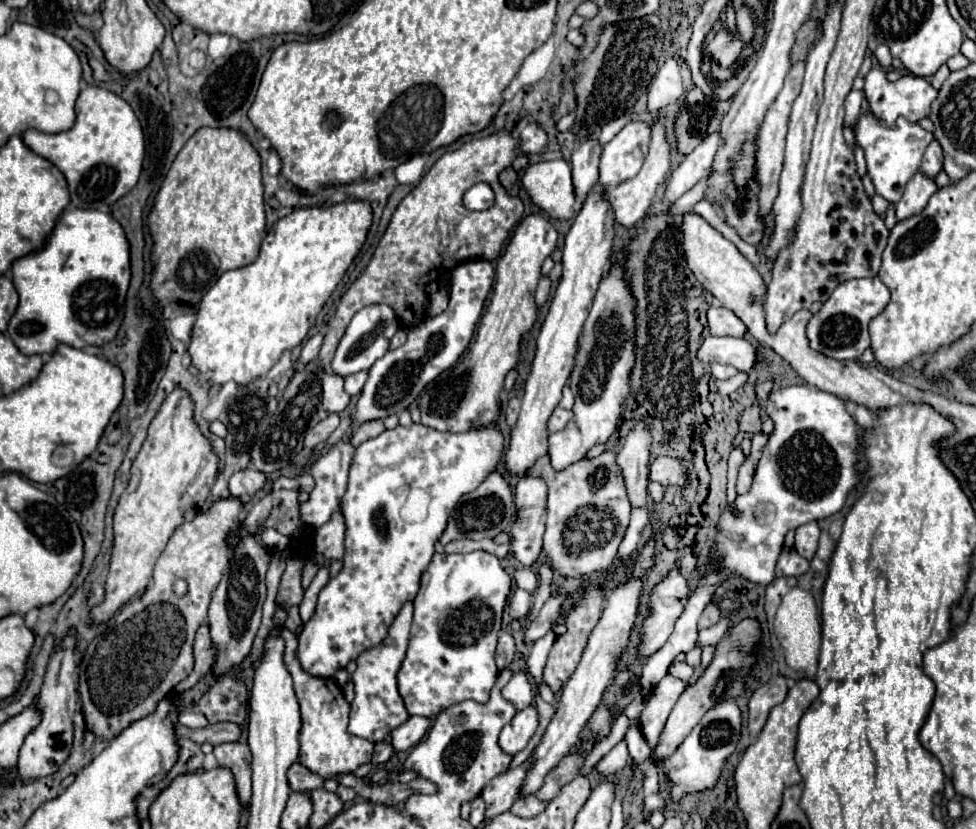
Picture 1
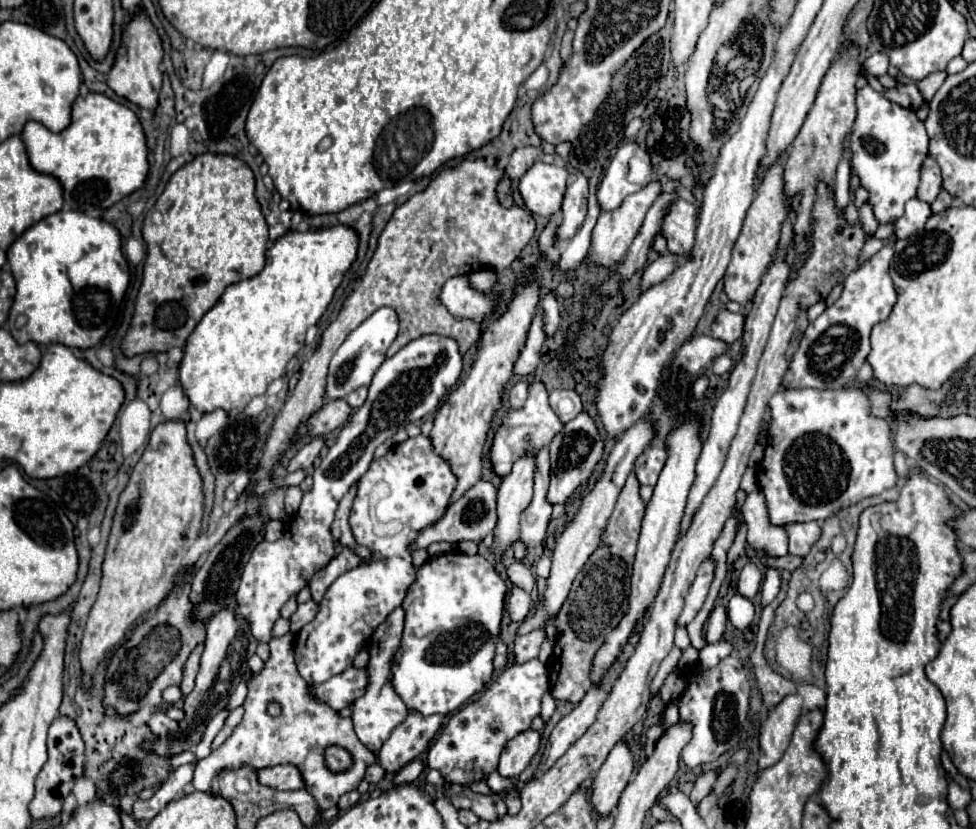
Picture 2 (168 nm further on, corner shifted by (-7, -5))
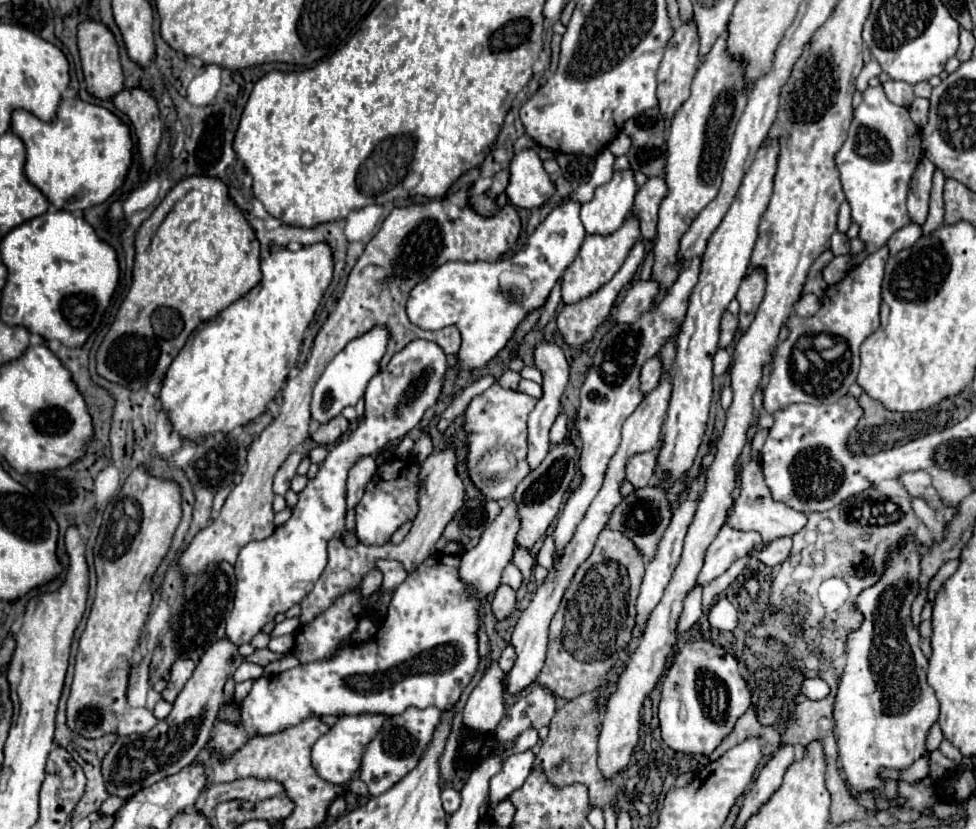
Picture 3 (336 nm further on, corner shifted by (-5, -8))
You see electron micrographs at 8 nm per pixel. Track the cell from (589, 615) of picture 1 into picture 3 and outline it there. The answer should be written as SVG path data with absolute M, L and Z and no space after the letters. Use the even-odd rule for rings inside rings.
M604 528L596 540L592 554L576 570L570 586L564 592L560 608L550 624L546 664L538 676L538 682L546 684L554 692L554 696L572 700L584 692L592 692L594 688L598 688L608 680L610 670L618 660L622 660L624 648L632 640L632 628L636 624L636 598L642 578L644 578L644 560L638 556L634 544L630 544L626 536L618 536L618 532L610 532L608 528Z

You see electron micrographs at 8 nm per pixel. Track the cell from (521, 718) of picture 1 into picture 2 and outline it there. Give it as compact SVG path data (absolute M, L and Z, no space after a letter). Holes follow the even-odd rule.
M526 729L526 731L518 733L502 749L498 773L502 777L518 777L526 769L530 759L536 755L538 747L540 747L540 733L538 731Z

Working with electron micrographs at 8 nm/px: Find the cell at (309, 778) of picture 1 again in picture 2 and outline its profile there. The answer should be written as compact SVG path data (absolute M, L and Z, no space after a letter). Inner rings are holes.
M274 765L266 769L258 769L260 781L272 789L304 789L306 783L300 775L300 771L294 765Z

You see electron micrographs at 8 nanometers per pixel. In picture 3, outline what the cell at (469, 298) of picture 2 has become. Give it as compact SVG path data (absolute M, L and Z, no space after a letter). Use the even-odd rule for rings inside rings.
M564 200L558 204L528 236L526 248L518 250L514 256L498 260L498 262L446 262L438 270L434 270L422 284L418 284L408 300L408 318L418 324L456 324L462 334L462 346L458 352L458 370L476 370L486 366L512 338L520 322L526 316L540 308L554 284L560 280L564 270L576 260L580 244L586 236L580 222L580 204L574 200Z

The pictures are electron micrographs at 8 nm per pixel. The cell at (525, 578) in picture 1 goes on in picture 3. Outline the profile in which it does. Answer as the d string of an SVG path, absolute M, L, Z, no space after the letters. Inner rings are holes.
M512 562L504 568L504 572L502 572L502 582L508 584L510 588L514 588L514 590L520 588L520 584L522 584L522 574L520 574L520 570L518 570Z

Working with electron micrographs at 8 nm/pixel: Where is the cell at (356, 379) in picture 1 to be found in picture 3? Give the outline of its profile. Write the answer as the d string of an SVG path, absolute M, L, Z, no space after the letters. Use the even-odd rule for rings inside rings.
M360 400L356 406L350 406L342 412L342 416L348 420L348 422L354 422L354 420L360 420L364 416L364 400Z

